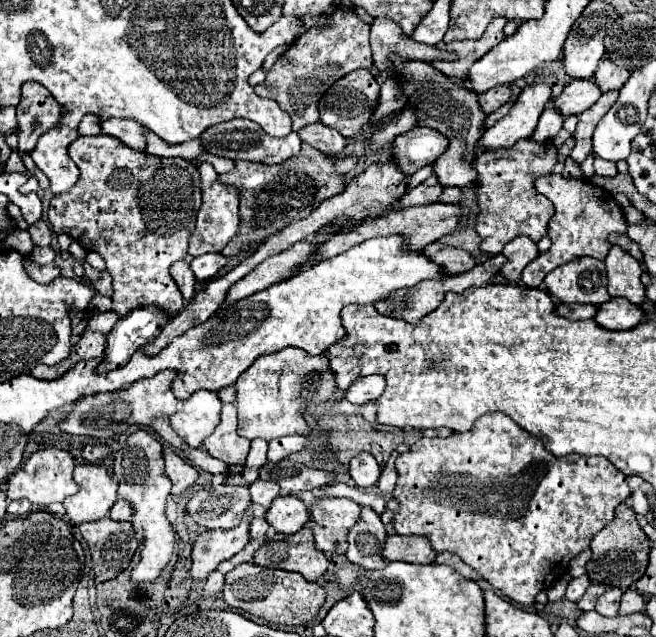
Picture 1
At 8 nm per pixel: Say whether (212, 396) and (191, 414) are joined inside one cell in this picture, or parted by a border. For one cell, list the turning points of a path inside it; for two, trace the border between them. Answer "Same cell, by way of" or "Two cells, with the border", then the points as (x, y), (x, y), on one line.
Same cell, by way of (202, 407)

